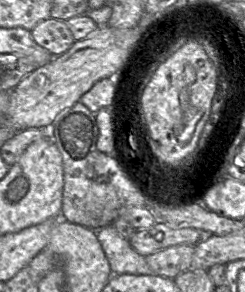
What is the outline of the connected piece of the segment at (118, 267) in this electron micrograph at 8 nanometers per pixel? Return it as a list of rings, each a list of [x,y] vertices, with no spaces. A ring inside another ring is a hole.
[[[113,225],[96,232],[113,274],[155,275],[146,256],[137,253],[129,240],[122,237]]]

